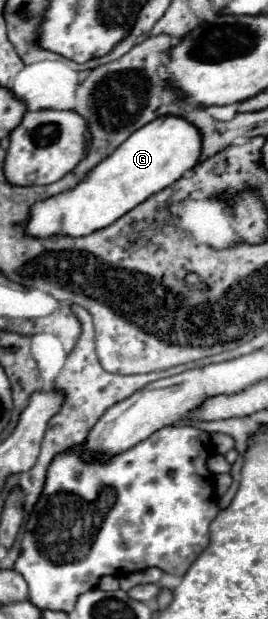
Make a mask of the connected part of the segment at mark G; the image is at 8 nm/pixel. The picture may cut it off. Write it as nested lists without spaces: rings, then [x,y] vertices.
[[[160,116],[136,130],[112,156],[104,158],[92,172],[88,172],[86,180],[76,188],[44,202],[36,202],[26,232],[30,236],[48,238],[54,234],[86,236],[94,230],[106,228],[148,196],[182,178],[198,164],[200,154],[202,134],[192,122],[182,116]]]

